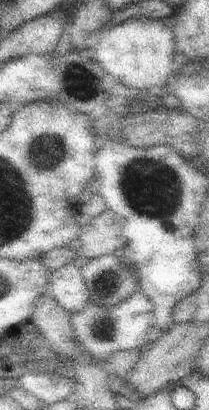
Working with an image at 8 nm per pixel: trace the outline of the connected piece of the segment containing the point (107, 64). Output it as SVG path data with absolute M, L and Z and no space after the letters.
M131 18L121 24L115 24L109 30L103 30L97 38L99 44L95 52L91 52L91 56L109 74L109 78L121 80L129 90L153 92L157 88L167 86L169 76L175 74L173 56L177 54L177 40L171 24L165 20Z

